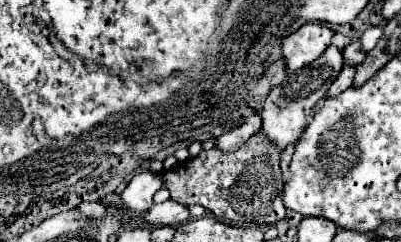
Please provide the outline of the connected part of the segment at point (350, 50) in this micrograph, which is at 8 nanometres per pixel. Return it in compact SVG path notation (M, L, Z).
M360 37L352 39L352 41L350 41L350 45L346 45L346 49L344 49L344 59L346 59L346 63L348 63L348 65L352 65L352 67L358 67L358 65L366 59L366 53L362 51Z

